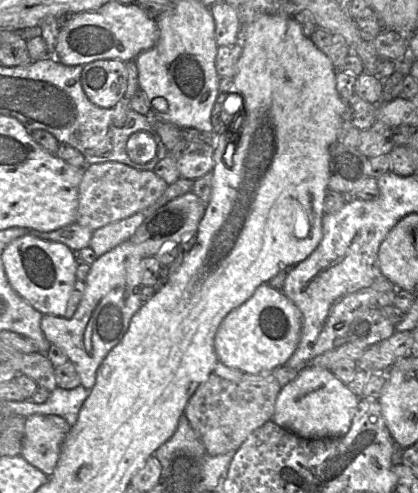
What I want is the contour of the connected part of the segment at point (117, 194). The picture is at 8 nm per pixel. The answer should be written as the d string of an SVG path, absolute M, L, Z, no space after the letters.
M118 162L88 165L78 189L78 206L75 223L98 230L142 212L152 206L165 192L168 184L152 171L140 171Z

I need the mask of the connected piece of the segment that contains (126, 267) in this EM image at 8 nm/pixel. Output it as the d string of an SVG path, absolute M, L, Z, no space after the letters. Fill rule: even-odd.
M128 240L98 257L84 282L85 290L71 319L43 315L40 327L45 339L62 349L75 366L81 385L91 391L99 366L124 337L130 321L141 307L141 261L135 244Z

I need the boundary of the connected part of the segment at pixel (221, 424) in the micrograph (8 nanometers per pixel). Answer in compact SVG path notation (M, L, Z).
M281 366L257 374L244 373L238 381L230 381L211 373L189 399L183 415L209 455L235 453L257 428L272 420L278 394L299 373L297 369Z

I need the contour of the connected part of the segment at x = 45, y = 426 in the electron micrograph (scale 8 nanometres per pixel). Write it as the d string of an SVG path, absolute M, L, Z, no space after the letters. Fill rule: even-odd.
M31 415L25 419L20 456L50 477L59 460L65 437L66 434L47 416Z

